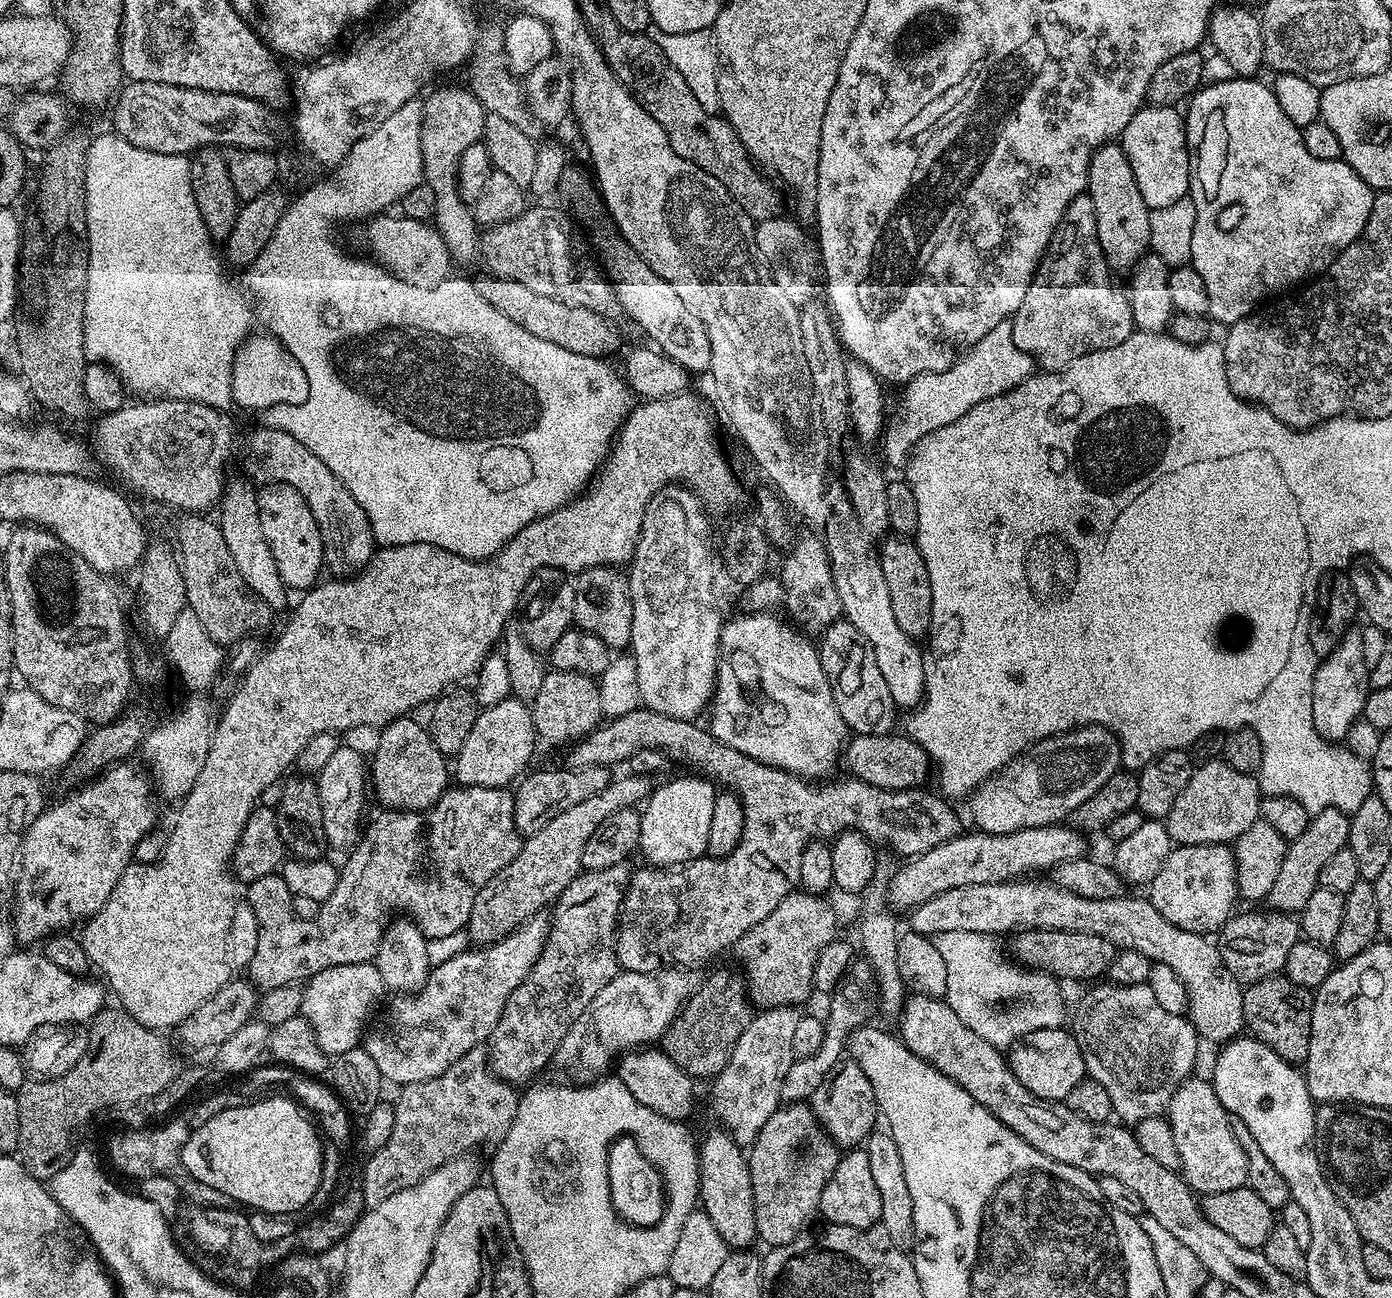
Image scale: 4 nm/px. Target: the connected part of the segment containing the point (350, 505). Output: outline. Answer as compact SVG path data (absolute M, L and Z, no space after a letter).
M260 428L252 432L244 440L244 468L248 471L247 479L260 486L269 482L283 482L298 490L302 498L310 506L314 514L314 522L318 522L318 534L324 547L324 562L336 578L347 578L367 568L373 552L378 545L372 536L372 527L366 518L366 510L354 502L354 494L346 490L346 486L294 434L287 428Z

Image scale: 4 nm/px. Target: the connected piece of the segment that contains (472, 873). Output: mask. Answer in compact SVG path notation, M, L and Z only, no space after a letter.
M452 786L449 787L447 792L440 795L438 802L432 808L424 808L420 812L381 811L381 816L372 825L370 825L371 823L367 825L366 831L356 841L351 851L347 853L347 856L349 855L348 861L345 862L344 868L342 864L342 867L339 869L340 877L334 886L334 894L330 894L330 898L326 898L324 903L320 905L320 913L316 920L303 920L298 918L298 914L294 914L292 909L293 894L286 886L283 878L278 874L273 874L266 878L258 878L253 884L247 885L246 891L248 891L248 896L246 896L246 903L250 906L250 910L254 910L254 915L258 918L258 947L254 949L254 958L250 958L250 966L246 970L247 979L255 984L257 989L267 990L274 986L307 982L312 976L318 974L319 971L326 970L327 967L375 961L376 951L379 949L379 943L382 942L384 929L390 923L388 907L391 904L401 904L402 907L408 908L409 913L407 912L407 915L415 921L417 927L421 930L421 934L426 936L429 941L444 940L447 936L454 935L455 932L463 933L468 926L470 910L474 910L474 898L478 898L478 890L482 890L482 886L486 886L486 882L490 882L490 878L494 878L494 874L498 874L498 870L510 866L510 862L514 862L514 858L520 849L522 837L518 829L516 829L516 823L514 822L515 801L515 795L508 788Z

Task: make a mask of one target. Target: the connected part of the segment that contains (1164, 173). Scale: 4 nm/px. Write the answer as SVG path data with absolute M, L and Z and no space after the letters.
M1157 104L1142 106L1130 118L1130 126L1118 138L1126 158L1130 158L1130 170L1134 170L1134 182L1138 182L1138 190L1142 194L1142 202L1146 202L1149 210L1162 206L1174 206L1174 202L1185 199L1192 186L1192 153L1188 151L1188 139L1184 129L1184 116L1176 108L1167 108Z

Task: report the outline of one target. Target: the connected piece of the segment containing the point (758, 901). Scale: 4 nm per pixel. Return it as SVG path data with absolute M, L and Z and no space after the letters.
M646 707L635 708L630 710L630 714L622 714L605 719L596 725L596 728L590 734L586 734L577 740L575 744L567 749L567 763L573 768L589 768L590 766L613 766L612 764L623 765L636 752L642 751L644 748L654 748L658 752L664 753L669 761L685 764L685 769L695 770L699 775L715 782L717 785L723 786L727 791L736 793L740 797L742 806L744 807L744 829L742 830L742 838L738 842L738 846L734 846L734 850L728 856L709 856L707 854L692 860L686 865L677 868L658 868L655 866L643 866L631 873L628 878L628 889L624 892L624 901L620 907L620 922L616 925L616 963L625 972L659 972L665 966L676 965L685 970L695 969L695 964L704 964L707 960L715 958L719 952L731 949L738 942L738 938L742 938L742 934L746 934L746 930L750 930L750 926L758 926L758 922L762 922L762 918L766 918L766 914L770 914L770 910L774 910L774 906L778 906L778 902L782 902L782 898L786 898L800 883L800 875L798 874L798 866L802 866L802 850L812 840L822 840L825 838L835 838L839 832L860 832L868 840L877 846L883 844L892 844L891 851L893 853L901 852L904 858L915 858L924 852L934 850L934 846L942 846L942 842L953 840L956 836L961 835L960 820L956 817L956 812L951 803L942 796L933 792L924 792L920 788L907 788L901 792L891 792L885 788L878 786L870 786L855 778L847 778L848 780L840 780L837 784L828 784L832 782L813 782L804 779L803 776L796 776L793 772L787 772L781 768L771 768L762 762L758 762L754 758L750 758L746 754L742 754L738 750L734 750L730 746L726 746L722 742L718 742L718 738L714 738L711 731L707 727L699 728L699 723L690 720L679 720L678 718L670 718L666 714L658 714L654 710Z

